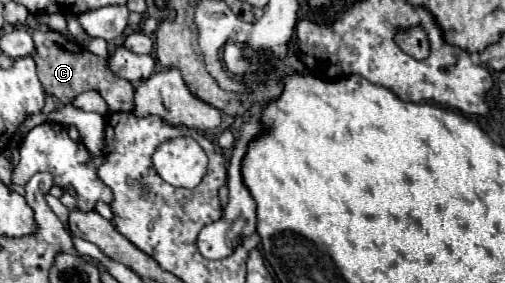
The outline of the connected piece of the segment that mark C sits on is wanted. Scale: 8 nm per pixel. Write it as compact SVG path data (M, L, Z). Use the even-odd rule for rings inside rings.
M52 30L34 32L34 44L36 44L36 52L34 52L32 58L36 62L38 78L44 86L44 90L46 90L46 96L54 96L58 100L58 104L66 104L66 100L72 102L82 92L96 90L106 100L110 112L130 112L134 108L134 102L132 102L134 88L132 88L132 84L128 80L122 80L122 78L114 76L108 70L108 66L104 64L104 58L80 48L78 44L68 40L64 34L52 32ZM62 44L66 44L66 46L72 44L72 50L64 48Z

